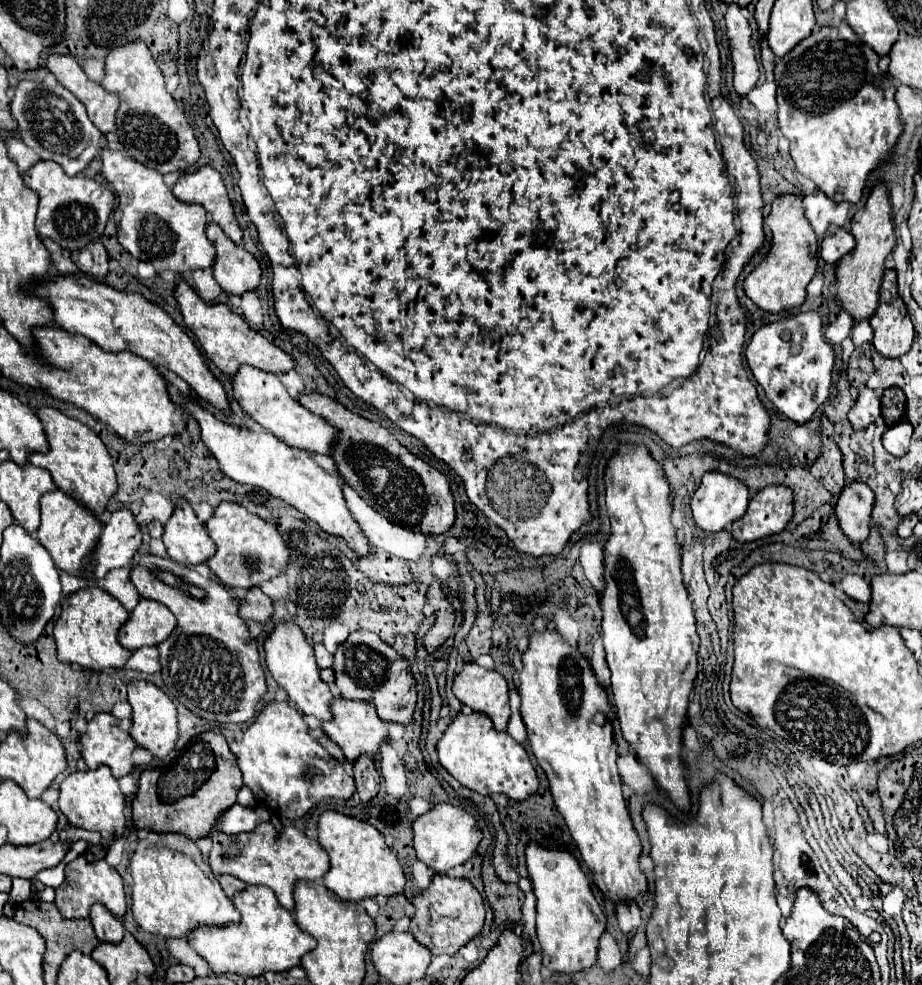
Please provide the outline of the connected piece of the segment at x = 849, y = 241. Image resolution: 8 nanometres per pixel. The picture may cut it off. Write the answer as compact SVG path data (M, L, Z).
M830 226L820 244L820 258L826 264L836 264L836 260L840 260L840 256L850 252L852 248L854 248L854 236L840 226Z

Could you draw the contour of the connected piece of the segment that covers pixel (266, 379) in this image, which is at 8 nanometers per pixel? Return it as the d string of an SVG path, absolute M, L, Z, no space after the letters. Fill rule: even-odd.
M244 364L230 378L230 382L232 382L234 398L242 406L242 410L252 420L262 424L262 428L266 428L268 432L278 436L282 442L286 442L288 446L294 446L294 448L310 450L310 452L320 452L320 454L330 452L330 444L334 440L336 430L324 418L316 416L314 412L306 410L298 400L294 400L286 392L286 388L282 386L282 382L278 380L276 374L270 374L270 372L264 372L264 370L258 370L254 366Z

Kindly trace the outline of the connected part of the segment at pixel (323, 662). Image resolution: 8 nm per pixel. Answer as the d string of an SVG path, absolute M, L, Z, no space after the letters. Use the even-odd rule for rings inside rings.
M314 644L314 652L316 652L318 668L330 668L332 666L332 654L324 648L324 644Z

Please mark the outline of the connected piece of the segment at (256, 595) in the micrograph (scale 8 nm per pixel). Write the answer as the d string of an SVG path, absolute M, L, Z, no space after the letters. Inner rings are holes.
M248 588L246 598L238 604L238 614L242 620L256 620L256 622L268 622L272 614L272 600L258 588Z

